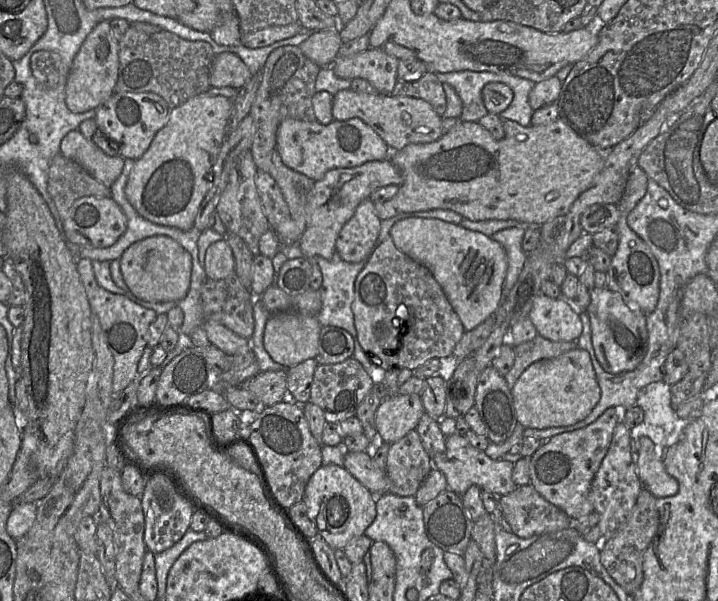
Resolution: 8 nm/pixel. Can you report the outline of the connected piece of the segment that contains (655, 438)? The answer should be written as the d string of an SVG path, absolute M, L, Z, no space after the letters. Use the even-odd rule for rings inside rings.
M661 380L650 383L639 391L636 406L643 409L644 420L630 431L632 439L647 436L658 447L663 447L663 452L667 447L676 444L680 440L688 423L679 418L671 407L671 386Z

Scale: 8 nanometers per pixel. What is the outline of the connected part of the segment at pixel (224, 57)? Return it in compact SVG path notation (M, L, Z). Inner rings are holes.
M223 52L215 56L211 67L210 87L240 89L253 77L241 58L234 53Z

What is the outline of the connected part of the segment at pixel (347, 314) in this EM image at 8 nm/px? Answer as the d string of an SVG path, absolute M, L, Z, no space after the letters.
M334 250L334 255L331 259L327 260L322 257L316 257L315 259L310 259L310 260L315 260L322 273L322 286L320 288L321 290L321 296L322 296L322 307L321 310L317 313L315 316L319 324L324 327L324 326L336 326L339 328L342 328L346 330L353 338L354 342L354 352L352 357L356 359L358 362L361 363L365 371L370 375L380 375L381 371L377 368L377 366L373 365L369 358L367 357L366 353L364 352L363 348L361 347L359 341L358 341L358 336L357 336L357 331L354 323L354 314L352 311L352 303L354 300L354 284L356 281L356 278L358 274L361 272L361 270L364 268L366 261L361 261L361 262L356 262L356 263L350 263L343 261L337 254L336 251Z

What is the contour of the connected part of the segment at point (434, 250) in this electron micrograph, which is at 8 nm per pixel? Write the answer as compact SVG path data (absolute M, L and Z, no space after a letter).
M433 218L400 220L392 226L390 236L399 251L430 271L466 332L494 315L508 267L500 243L483 233Z

